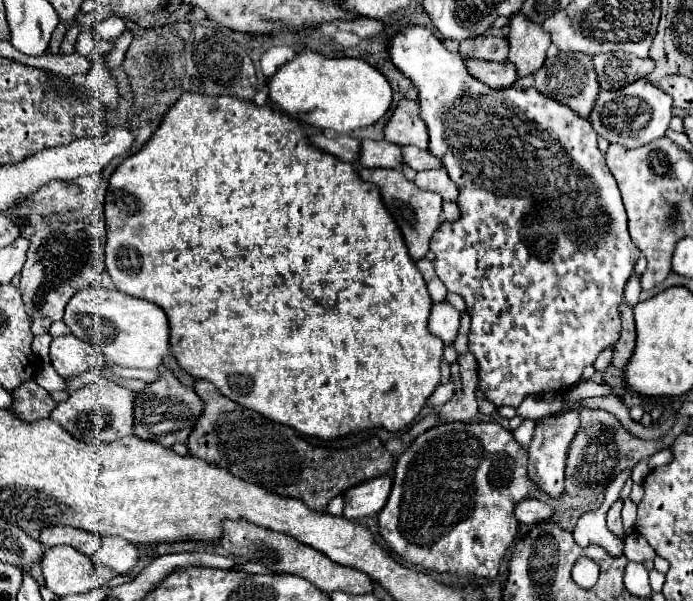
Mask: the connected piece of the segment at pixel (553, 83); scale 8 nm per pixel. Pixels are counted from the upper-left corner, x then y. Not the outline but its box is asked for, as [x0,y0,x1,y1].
[517,52,599,118]

